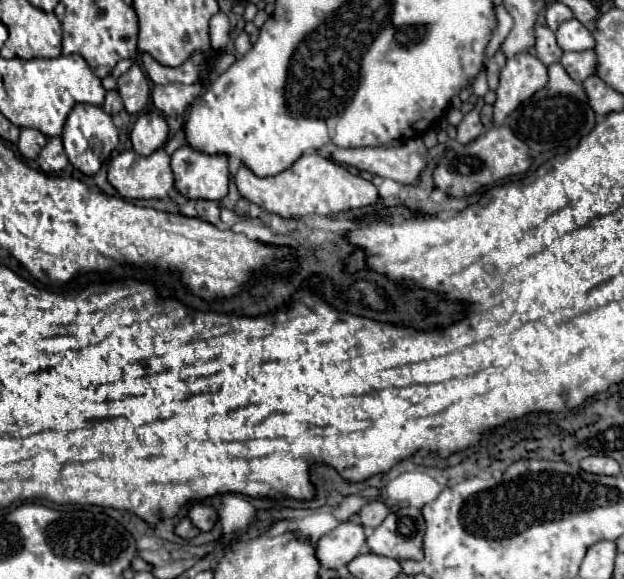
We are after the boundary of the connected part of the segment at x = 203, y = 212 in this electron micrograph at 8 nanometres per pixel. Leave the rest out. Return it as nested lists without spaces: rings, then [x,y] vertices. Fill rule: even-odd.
[[[198,200],[196,202],[196,212],[198,212],[198,216],[202,220],[208,220],[212,224],[218,222],[218,226],[222,226],[220,224],[220,202],[214,202],[214,200]],[[216,204],[218,204],[218,210],[216,210]]]

